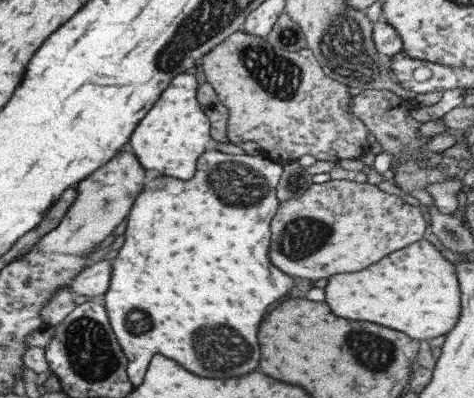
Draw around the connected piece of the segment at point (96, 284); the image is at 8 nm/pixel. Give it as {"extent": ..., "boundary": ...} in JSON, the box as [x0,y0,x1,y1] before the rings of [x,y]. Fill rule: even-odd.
{"extent":[70,261,110,297],"boundary":[[[110,261],[90,263],[76,277],[73,277],[70,291],[74,296],[86,295],[86,297],[102,297],[110,285]]]}

